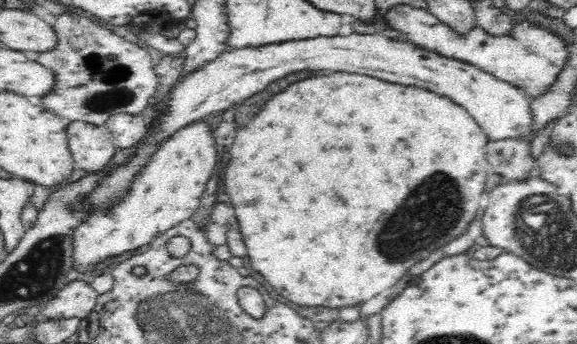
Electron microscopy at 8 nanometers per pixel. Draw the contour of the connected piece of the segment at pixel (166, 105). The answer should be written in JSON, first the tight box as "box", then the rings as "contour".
{"box":[70,33,537,223],"contour":[[[355,33],[349,37],[315,37],[299,39],[285,43],[266,43],[258,46],[233,46],[221,52],[202,66],[185,72],[170,87],[168,94],[150,124],[148,134],[139,145],[135,145],[128,156],[111,166],[96,184],[70,203],[70,211],[80,211],[80,221],[85,223],[97,213],[109,213],[121,205],[131,193],[137,177],[147,169],[157,151],[177,135],[183,127],[217,113],[229,111],[253,95],[265,91],[273,81],[297,73],[297,71],[349,71],[373,75],[379,79],[389,79],[393,83],[409,83],[439,92],[461,104],[481,124],[490,141],[529,141],[537,139],[535,110],[531,106],[532,98],[510,83],[501,81],[495,75],[479,69],[469,63],[447,59],[436,53],[430,53],[420,47],[409,47],[407,43],[393,43],[383,35]]]}

